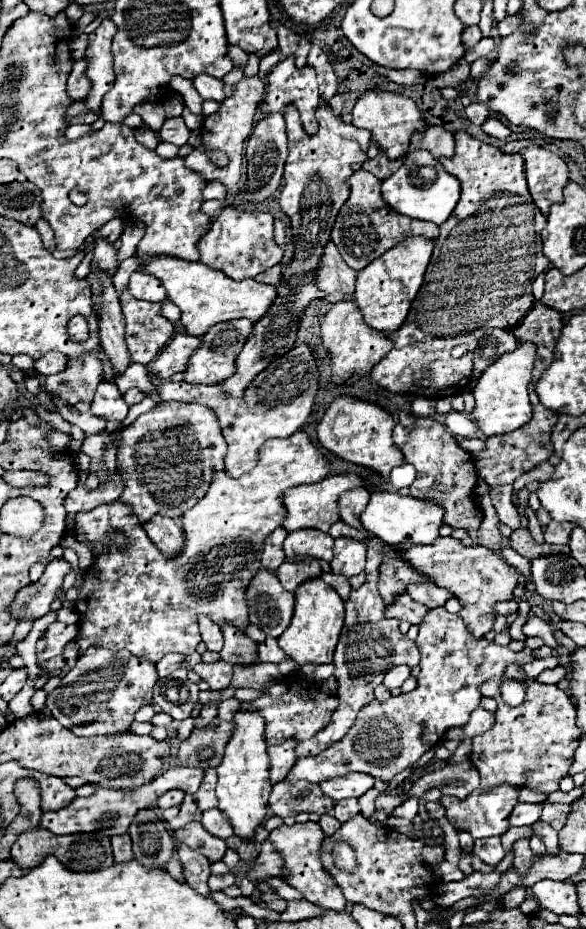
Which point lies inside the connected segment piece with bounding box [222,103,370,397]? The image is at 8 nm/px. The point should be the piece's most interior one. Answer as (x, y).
(315, 188)

